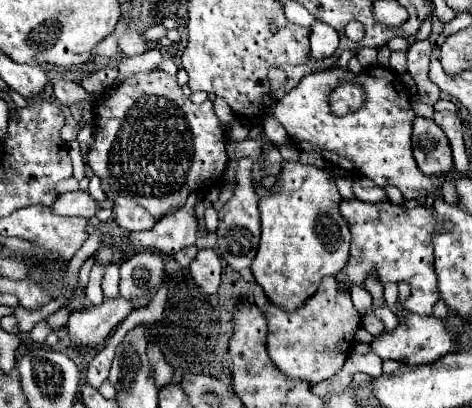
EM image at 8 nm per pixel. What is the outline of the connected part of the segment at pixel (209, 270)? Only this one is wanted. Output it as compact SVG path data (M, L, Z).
M200 249L194 261L190 263L190 275L192 279L208 293L214 295L220 287L220 271L222 263L220 257L214 253L214 249Z

